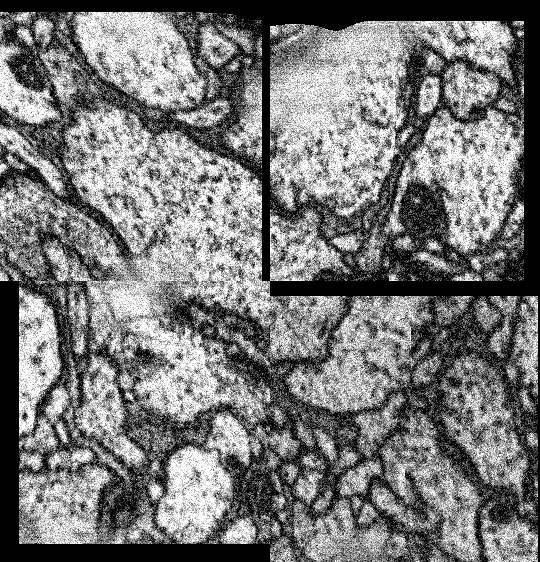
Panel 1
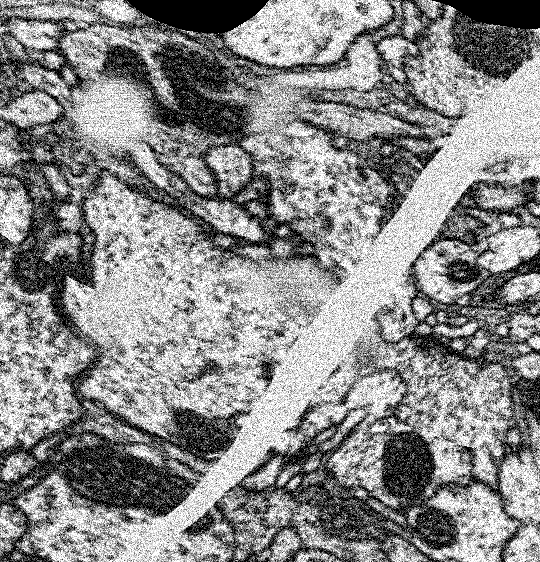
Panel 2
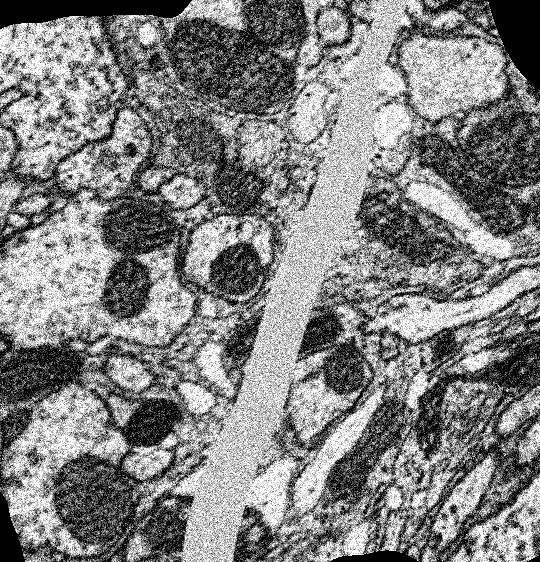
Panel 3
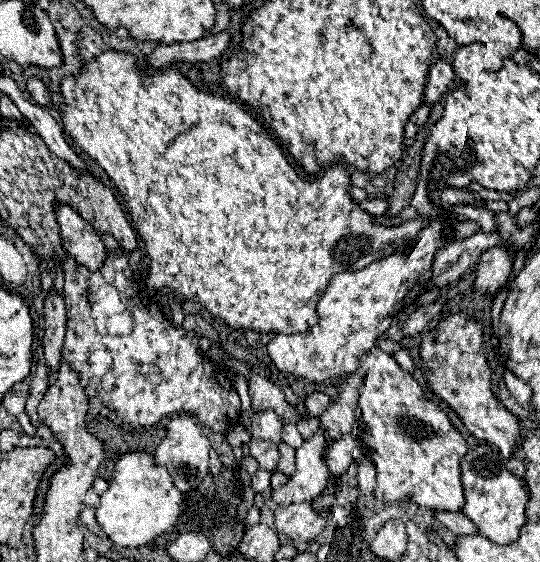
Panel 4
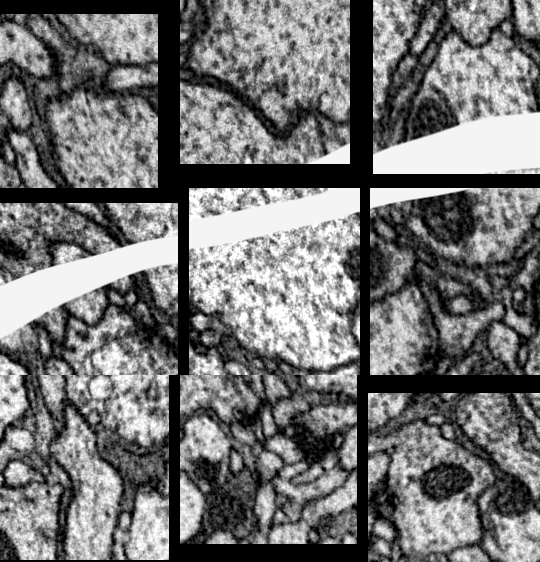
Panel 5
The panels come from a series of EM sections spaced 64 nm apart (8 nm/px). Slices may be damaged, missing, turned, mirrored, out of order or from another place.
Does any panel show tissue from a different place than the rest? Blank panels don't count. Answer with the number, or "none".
3

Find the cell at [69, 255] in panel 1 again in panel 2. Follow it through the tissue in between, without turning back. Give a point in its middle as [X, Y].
[233, 166]

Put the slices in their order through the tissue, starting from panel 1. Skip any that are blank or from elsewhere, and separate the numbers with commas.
1, 4, 5, 2

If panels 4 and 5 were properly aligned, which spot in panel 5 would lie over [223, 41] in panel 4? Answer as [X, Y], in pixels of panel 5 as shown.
[197, 24]

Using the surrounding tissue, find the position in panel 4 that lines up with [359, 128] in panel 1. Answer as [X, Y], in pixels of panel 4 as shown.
[372, 79]

